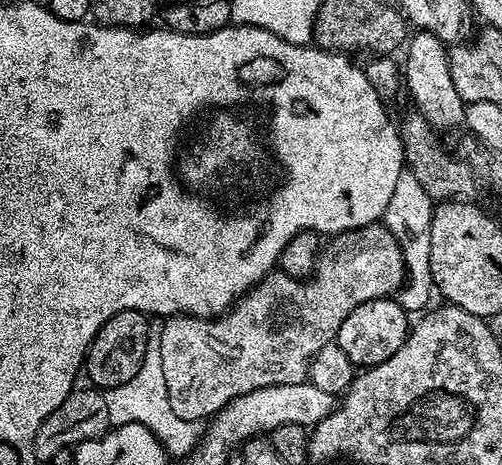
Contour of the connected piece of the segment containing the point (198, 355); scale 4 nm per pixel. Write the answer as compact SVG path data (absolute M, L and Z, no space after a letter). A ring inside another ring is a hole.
M386 225L362 226L360 230L349 230L345 234L334 235L328 242L331 243L328 246L326 243L325 252L327 248L327 254L323 252L318 255L313 277L310 280L300 280L282 272L272 272L266 274L256 286L251 287L250 291L242 295L235 305L222 316L216 316L210 320L190 316L171 316L164 321L167 323L164 324L163 331L160 334L158 331L157 334L157 342L159 338L157 349L161 356L161 369L164 373L165 388L168 389L170 407L173 408L173 412L177 416L181 416L182 420L187 421L207 420L218 413L219 410L222 410L223 406L229 404L235 397L253 392L254 389L269 388L270 385L297 384L304 381L307 378L307 369L311 367L311 358L317 356L317 352L321 348L325 348L325 344L336 341L345 316L349 316L349 312L353 312L353 308L357 308L357 304L365 304L374 298L385 298L402 291L405 285L403 253L399 247L399 241L395 239L394 234L387 229Z

